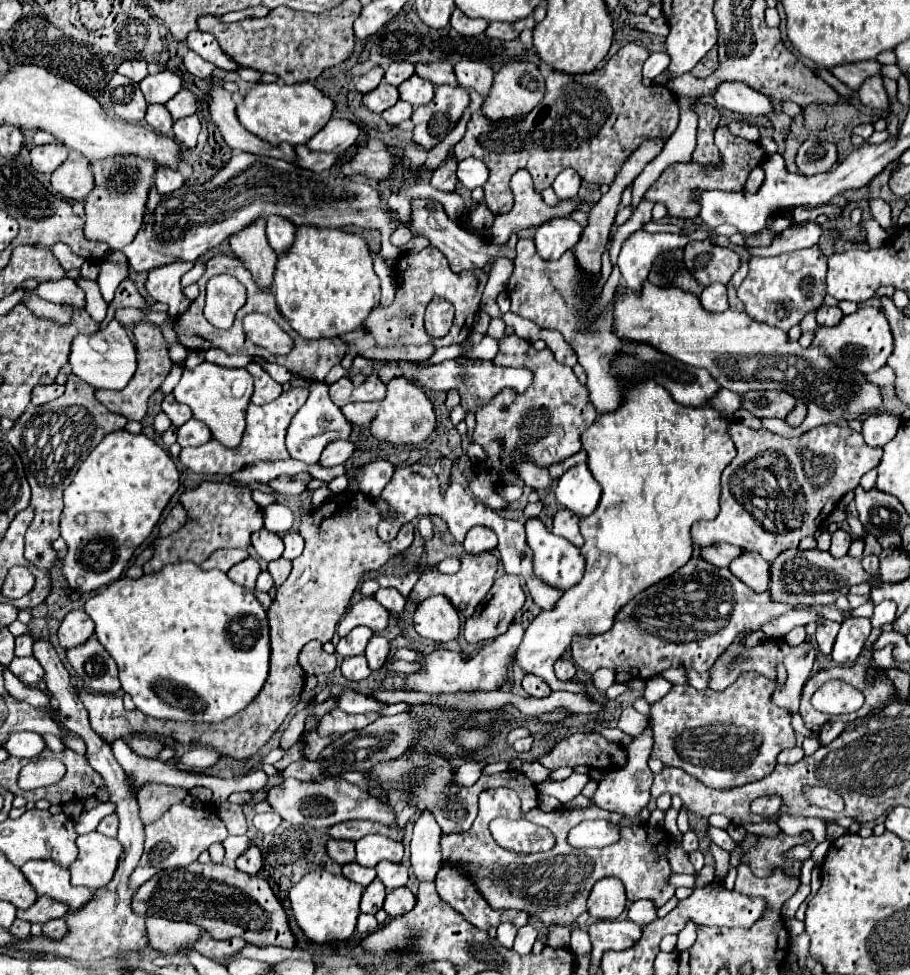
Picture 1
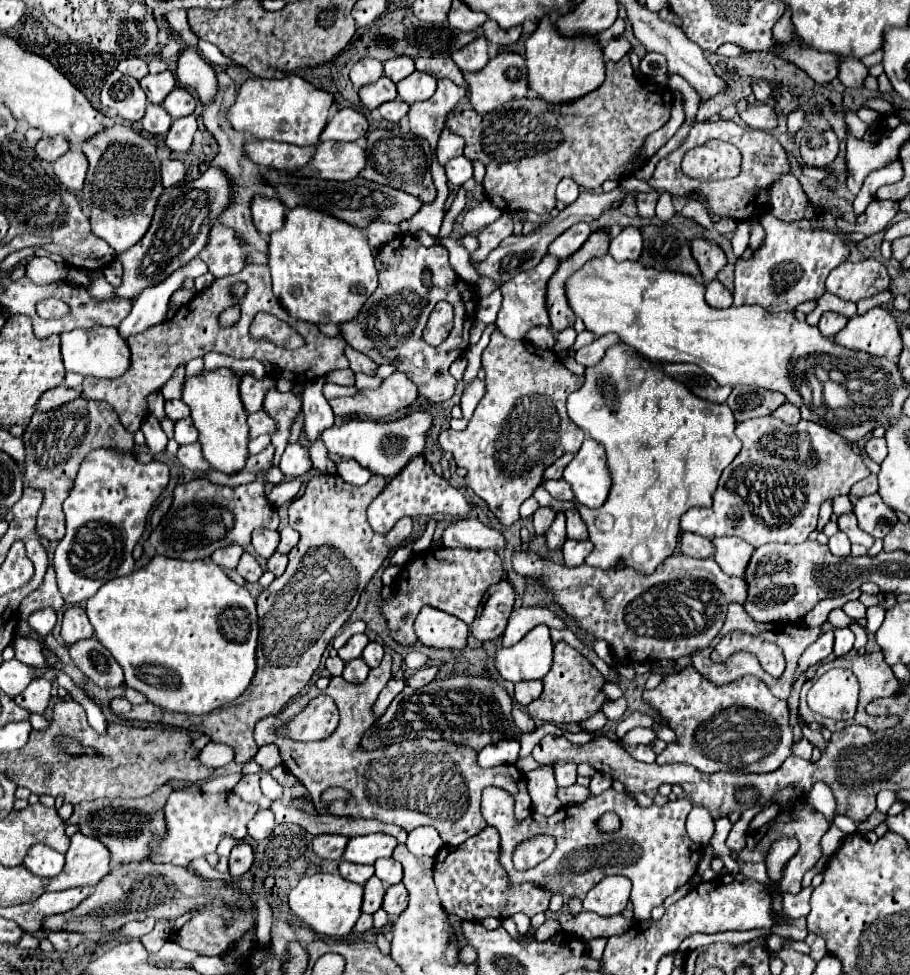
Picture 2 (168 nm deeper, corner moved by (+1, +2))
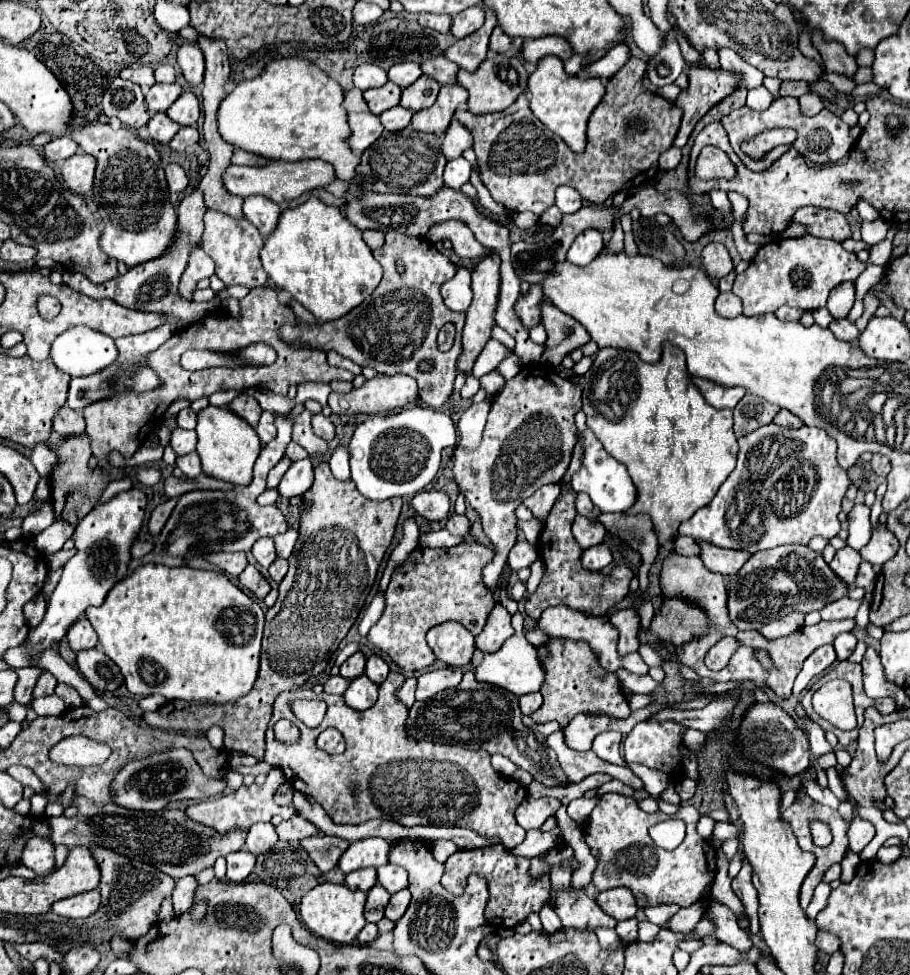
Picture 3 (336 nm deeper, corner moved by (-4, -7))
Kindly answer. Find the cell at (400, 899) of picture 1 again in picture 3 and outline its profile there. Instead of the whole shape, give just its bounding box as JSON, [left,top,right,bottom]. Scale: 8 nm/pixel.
[385,890,411,922]

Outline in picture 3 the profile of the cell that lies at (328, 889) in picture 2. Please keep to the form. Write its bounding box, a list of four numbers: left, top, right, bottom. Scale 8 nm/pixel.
[299,882,367,944]

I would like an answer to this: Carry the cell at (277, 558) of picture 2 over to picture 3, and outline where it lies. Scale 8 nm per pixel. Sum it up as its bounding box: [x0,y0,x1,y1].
[269,558,287,582]

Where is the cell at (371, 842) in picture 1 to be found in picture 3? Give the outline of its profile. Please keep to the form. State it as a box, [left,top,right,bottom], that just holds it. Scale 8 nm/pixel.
[339,838,391,874]

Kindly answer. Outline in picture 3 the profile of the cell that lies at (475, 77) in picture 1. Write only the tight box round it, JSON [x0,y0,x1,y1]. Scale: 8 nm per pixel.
[445,10,497,70]

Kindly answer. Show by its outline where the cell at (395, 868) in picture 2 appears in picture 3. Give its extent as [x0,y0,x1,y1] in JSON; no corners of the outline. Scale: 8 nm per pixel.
[377,864,407,894]

